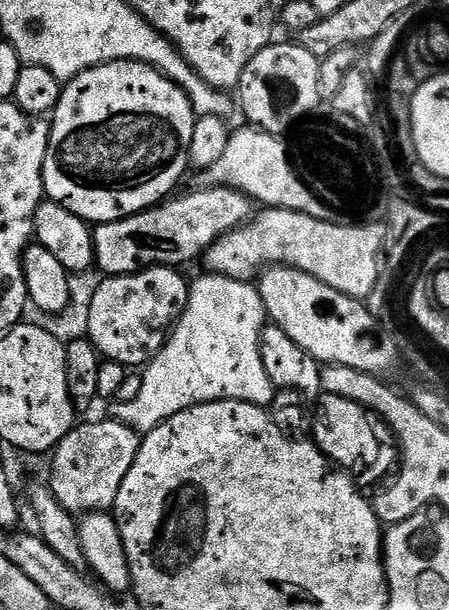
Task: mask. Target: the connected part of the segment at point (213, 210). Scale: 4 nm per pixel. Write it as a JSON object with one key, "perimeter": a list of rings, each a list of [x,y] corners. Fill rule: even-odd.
{"perimeter":[[[201,187],[196,191],[200,192],[165,199],[155,208],[137,212],[124,220],[95,225],[92,233],[95,267],[100,267],[103,275],[109,277],[131,276],[141,268],[184,266],[180,264],[199,261],[218,238],[234,231],[253,215],[253,201],[232,188]]]}

